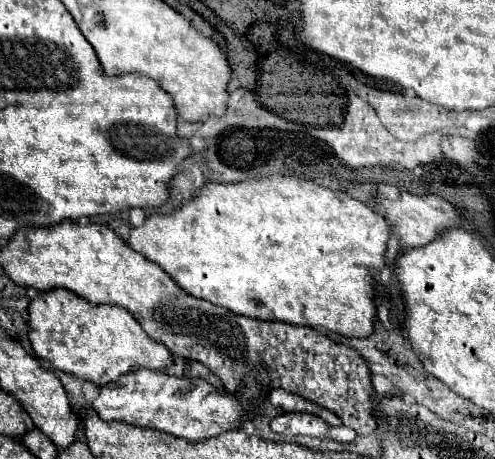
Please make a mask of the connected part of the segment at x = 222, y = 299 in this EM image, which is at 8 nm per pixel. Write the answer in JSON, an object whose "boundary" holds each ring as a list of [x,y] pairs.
{"boundary":[[[266,177],[260,181],[242,181],[240,185],[224,185],[224,183],[206,183],[196,197],[190,201],[184,201],[180,209],[176,209],[172,215],[150,215],[142,227],[136,227],[130,231],[130,247],[160,265],[166,273],[172,275],[172,279],[194,297],[212,301],[220,307],[232,309],[234,313],[264,319],[264,321],[284,321],[284,323],[296,323],[296,325],[312,325],[312,327],[324,327],[324,331],[336,331],[344,337],[368,337],[374,331],[376,321],[376,295],[378,289],[384,287],[378,273],[386,267],[386,249],[388,239],[392,231],[386,223],[384,215],[366,203],[348,197],[346,193],[332,191],[328,187],[316,185],[312,181],[304,181],[298,177]]]}

